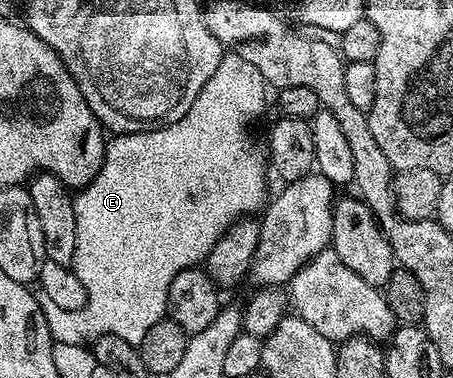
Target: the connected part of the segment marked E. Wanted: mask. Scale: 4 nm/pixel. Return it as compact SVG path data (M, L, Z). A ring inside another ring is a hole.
M225 54L222 55L219 66L215 66L215 74L211 74L211 78L207 78L207 82L195 98L191 110L187 110L187 114L183 114L183 118L179 118L179 122L168 124L166 128L155 128L151 132L122 132L114 135L106 143L103 166L99 170L99 174L95 174L95 178L90 184L86 188L80 189L73 197L75 258L71 267L74 274L78 276L79 282L83 282L83 290L87 290L87 302L79 310L59 310L59 306L55 306L55 302L50 300L45 300L43 304L49 329L58 345L89 346L103 334L115 334L115 338L124 338L126 342L139 346L143 342L147 330L151 330L151 326L155 326L155 322L166 319L167 290L171 286L171 282L175 282L175 274L188 268L198 267L208 256L209 251L213 249L215 242L219 242L222 234L236 220L252 217L266 207L265 168L267 172L267 156L262 149L261 152L257 149L256 144L249 137L249 127L252 126L253 119L265 108L265 92L267 93L267 85L263 74L259 74L259 70L255 70L255 66L251 66L251 62L247 62L236 54Z

